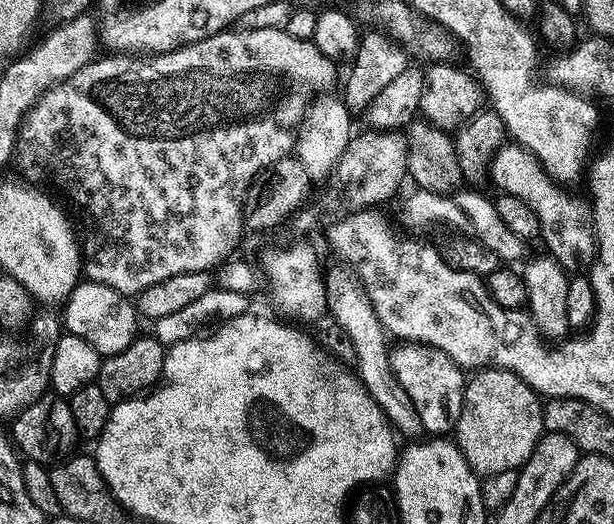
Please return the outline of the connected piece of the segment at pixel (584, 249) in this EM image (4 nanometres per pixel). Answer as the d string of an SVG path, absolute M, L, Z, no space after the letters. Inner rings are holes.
M517 143L502 144L494 153L494 157L488 162L488 177L494 180L495 190L498 193L516 195L520 199L524 199L524 203L528 203L528 207L532 209L532 215L536 215L538 220L540 241L546 244L545 252L549 256L555 257L562 264L563 269L567 271L582 271L585 270L582 269L585 265L586 268L593 266L596 260L596 238L591 214L587 211L587 208L585 211L576 200L564 193L561 190L563 188L553 178L547 176L545 169L528 150Z

